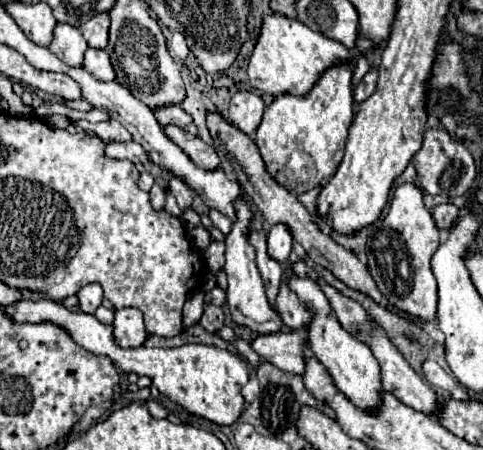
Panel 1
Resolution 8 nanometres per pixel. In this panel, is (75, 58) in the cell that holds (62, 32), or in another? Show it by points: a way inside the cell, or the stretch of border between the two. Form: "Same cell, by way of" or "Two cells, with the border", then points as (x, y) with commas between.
Same cell, by way of (74, 45)

